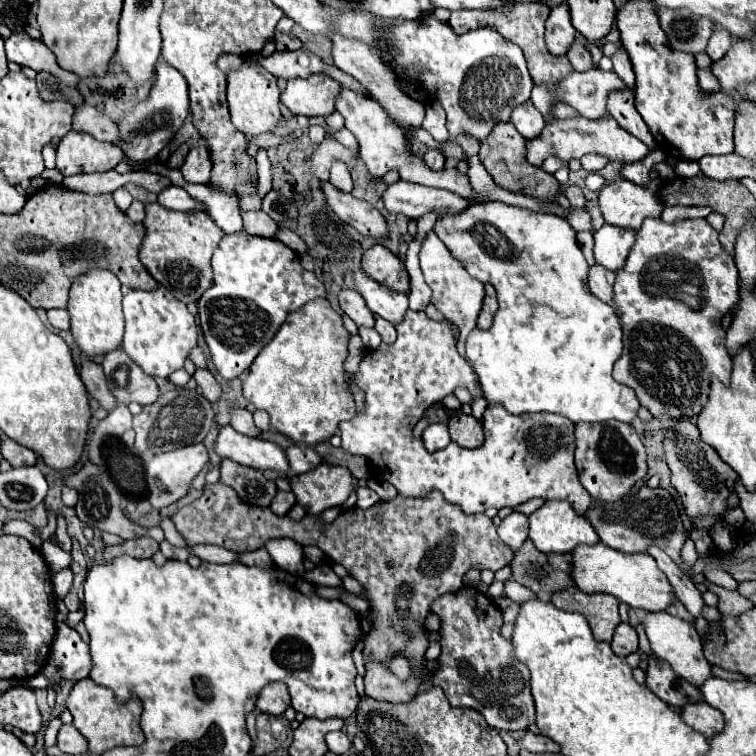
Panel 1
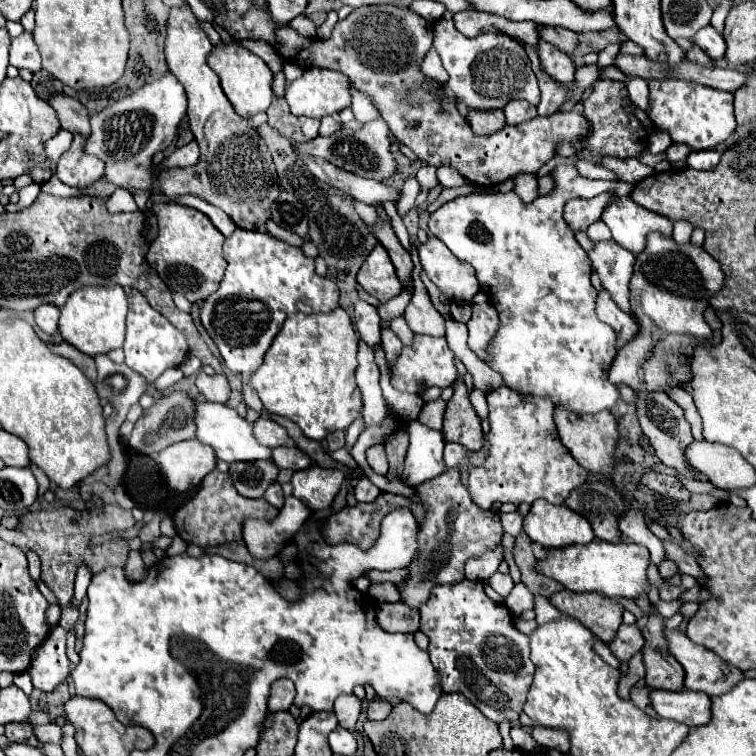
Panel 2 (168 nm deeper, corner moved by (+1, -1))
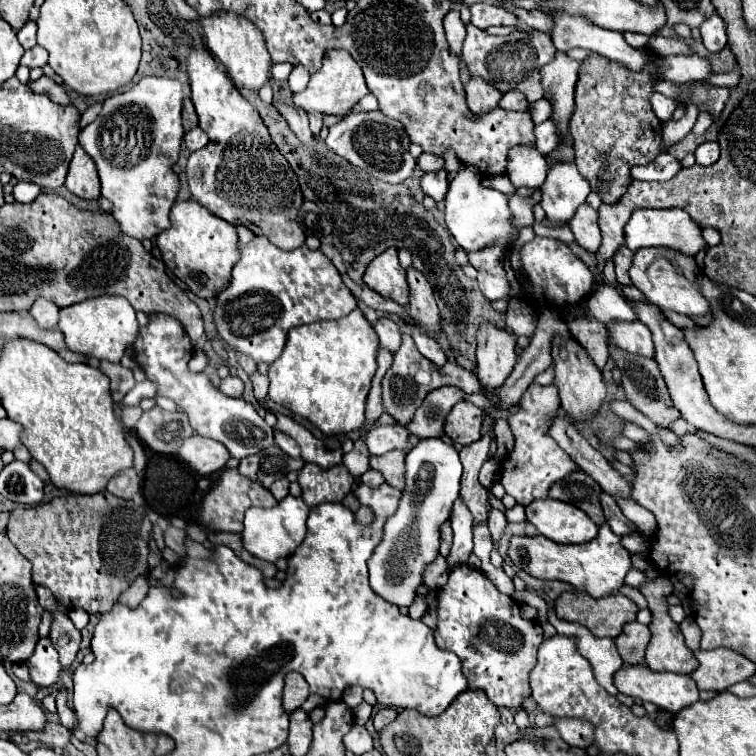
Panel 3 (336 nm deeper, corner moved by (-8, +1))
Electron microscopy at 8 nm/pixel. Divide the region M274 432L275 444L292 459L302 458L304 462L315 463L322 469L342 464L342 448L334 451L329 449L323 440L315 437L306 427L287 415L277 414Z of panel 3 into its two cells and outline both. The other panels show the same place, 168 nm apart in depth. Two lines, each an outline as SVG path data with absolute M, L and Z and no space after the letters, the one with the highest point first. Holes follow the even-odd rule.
M277 414L274 432L280 432L289 438L293 438L298 443L298 447L300 447L300 458L306 463L315 463L322 469L329 469L335 465L342 464L344 454L342 448L334 451L329 449L323 443L323 440L315 437L306 427L296 423L287 415Z
M275 432L274 440L283 453L286 453L292 459L300 458L300 447L298 447L298 443L293 438L289 438L280 432Z

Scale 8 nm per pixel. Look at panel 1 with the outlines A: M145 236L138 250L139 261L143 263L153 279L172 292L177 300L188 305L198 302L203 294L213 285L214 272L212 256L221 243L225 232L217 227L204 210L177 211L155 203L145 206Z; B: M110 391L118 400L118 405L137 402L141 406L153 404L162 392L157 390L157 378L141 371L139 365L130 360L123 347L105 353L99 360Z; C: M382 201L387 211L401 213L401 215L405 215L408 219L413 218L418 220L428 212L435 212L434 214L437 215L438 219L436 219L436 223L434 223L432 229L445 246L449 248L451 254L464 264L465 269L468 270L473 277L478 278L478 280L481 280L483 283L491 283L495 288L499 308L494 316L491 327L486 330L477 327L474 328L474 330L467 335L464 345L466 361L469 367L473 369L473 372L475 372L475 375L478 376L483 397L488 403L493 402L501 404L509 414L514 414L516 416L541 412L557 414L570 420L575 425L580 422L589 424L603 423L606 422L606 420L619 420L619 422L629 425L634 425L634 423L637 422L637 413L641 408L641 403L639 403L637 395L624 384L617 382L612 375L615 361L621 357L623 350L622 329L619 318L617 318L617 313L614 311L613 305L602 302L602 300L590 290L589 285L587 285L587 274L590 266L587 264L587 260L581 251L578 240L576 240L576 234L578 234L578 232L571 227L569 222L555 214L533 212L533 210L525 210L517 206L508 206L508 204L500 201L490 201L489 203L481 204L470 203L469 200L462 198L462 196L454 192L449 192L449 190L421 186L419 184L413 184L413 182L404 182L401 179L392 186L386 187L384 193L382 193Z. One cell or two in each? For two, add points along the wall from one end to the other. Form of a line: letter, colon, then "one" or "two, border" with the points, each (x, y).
A: one
B: one
C: two, border (472, 203), (463, 211), (451, 212), (438, 217)

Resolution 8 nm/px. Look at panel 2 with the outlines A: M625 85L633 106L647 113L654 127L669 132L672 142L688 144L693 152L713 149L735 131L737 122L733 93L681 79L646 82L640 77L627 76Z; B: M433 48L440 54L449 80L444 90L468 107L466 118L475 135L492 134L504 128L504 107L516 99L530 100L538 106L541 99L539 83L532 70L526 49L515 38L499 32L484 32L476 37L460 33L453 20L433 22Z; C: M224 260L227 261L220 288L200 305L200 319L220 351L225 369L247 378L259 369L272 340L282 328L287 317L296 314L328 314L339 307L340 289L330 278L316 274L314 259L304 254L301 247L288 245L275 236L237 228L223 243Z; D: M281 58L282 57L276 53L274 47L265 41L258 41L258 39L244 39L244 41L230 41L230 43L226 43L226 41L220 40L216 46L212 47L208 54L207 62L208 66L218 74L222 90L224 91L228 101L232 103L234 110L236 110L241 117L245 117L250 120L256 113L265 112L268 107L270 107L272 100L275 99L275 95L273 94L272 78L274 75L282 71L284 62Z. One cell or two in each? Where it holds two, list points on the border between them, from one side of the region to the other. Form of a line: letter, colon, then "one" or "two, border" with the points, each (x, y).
A: two, border (647, 82), (648, 97), (647, 112)
B: two, border (468, 108), (499, 108), (502, 110)
C: one
D: two, border (239, 41), (243, 46), (256, 54), (273, 75)

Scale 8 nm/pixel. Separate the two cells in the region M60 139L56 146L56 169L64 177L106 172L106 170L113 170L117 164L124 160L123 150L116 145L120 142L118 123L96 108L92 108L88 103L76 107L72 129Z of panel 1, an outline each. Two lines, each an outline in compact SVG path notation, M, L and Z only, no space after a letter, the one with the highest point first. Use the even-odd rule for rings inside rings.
M88 103L76 107L72 120L72 129L87 132L101 142L120 142L118 123L102 114L101 111L96 110L96 108L92 108Z
M71 129L60 139L56 146L56 169L64 177L106 172L106 170L113 170L117 164L124 160L124 152L116 143L101 142L87 132Z

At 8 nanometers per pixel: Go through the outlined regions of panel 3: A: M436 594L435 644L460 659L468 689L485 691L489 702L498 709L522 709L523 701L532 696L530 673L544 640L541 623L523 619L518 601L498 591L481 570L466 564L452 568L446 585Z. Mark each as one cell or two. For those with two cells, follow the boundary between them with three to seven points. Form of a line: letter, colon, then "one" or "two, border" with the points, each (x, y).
A: one

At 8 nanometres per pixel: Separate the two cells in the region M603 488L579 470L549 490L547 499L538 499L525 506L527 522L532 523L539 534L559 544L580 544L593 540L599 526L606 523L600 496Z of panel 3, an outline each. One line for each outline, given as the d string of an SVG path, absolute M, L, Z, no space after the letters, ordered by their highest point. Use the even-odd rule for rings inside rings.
M579 470L568 475L568 478L562 479L552 490L549 490L548 498L564 501L579 507L597 526L600 526L606 523L600 501L602 494L603 488L593 478L586 475L583 470Z
M551 498L538 499L525 506L527 522L532 523L539 534L559 544L580 544L593 540L599 526L579 507Z

